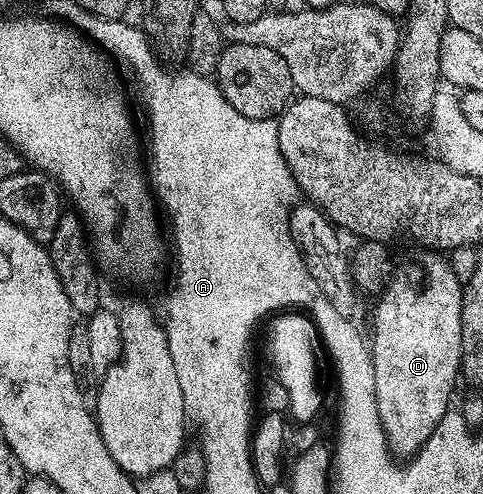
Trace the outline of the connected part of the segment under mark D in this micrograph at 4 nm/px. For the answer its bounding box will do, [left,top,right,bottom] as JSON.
[369,251,463,459]

